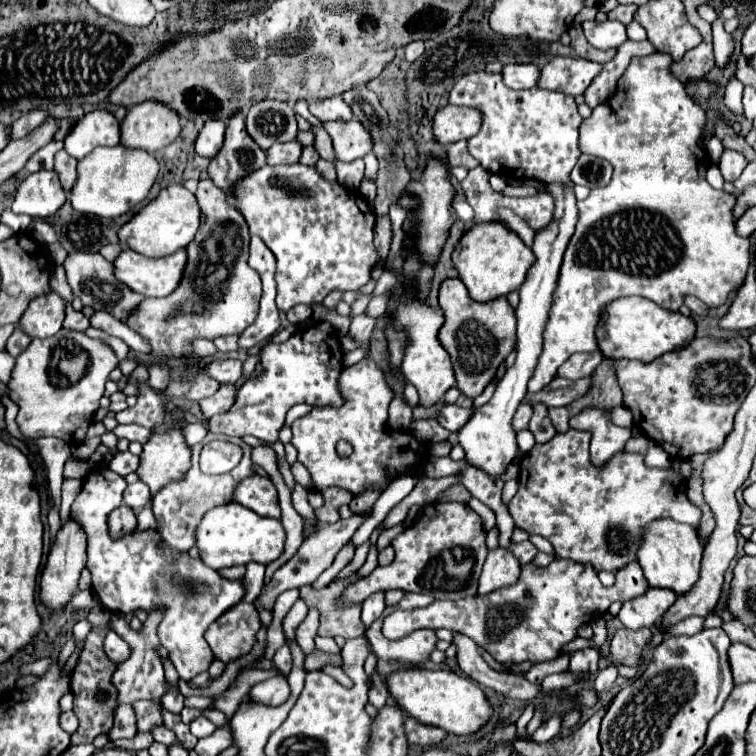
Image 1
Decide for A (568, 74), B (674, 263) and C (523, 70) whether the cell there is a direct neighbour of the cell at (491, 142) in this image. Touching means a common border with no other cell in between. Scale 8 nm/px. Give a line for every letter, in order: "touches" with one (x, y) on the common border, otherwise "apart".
A: touches (556, 90)
B: touches (578, 137)
C: touches (512, 87)

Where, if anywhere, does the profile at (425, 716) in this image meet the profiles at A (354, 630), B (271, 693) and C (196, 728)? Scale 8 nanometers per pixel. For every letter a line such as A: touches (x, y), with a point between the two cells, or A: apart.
A: apart
B: apart
C: apart

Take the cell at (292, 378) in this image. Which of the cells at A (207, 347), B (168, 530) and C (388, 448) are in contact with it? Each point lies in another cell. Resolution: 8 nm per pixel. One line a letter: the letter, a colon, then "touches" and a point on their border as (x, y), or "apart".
A: apart
B: touches (216, 434)
C: touches (340, 394)

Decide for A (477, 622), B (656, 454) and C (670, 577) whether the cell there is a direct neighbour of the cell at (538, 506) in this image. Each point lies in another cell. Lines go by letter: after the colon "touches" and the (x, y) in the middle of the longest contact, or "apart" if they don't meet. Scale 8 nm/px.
A: touches (579, 562)
B: touches (653, 467)
C: touches (658, 519)

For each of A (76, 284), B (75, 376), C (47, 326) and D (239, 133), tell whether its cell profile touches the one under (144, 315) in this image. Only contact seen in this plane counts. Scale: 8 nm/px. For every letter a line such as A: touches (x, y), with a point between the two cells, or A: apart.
A: touches (133, 310)
B: apart
C: apart
D: touches (218, 187)

